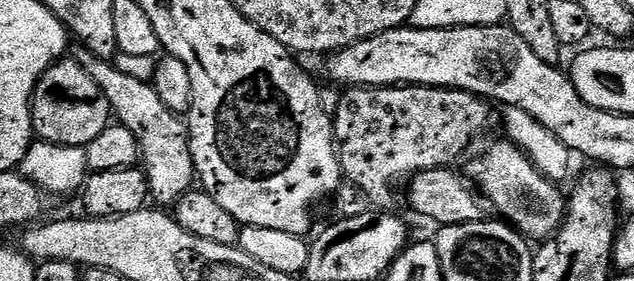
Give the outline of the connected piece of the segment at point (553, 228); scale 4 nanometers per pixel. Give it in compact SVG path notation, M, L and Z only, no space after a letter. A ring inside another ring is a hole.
M501 139L493 149L488 149L481 157L474 158L468 165L466 177L478 190L479 196L487 204L489 201L501 213L497 214L525 238L540 237L539 239L547 239L556 236L560 232L566 212L566 197L565 194L560 194L561 186L557 182L551 181L550 178L542 176L538 171L538 167L534 167L532 160L513 141Z

